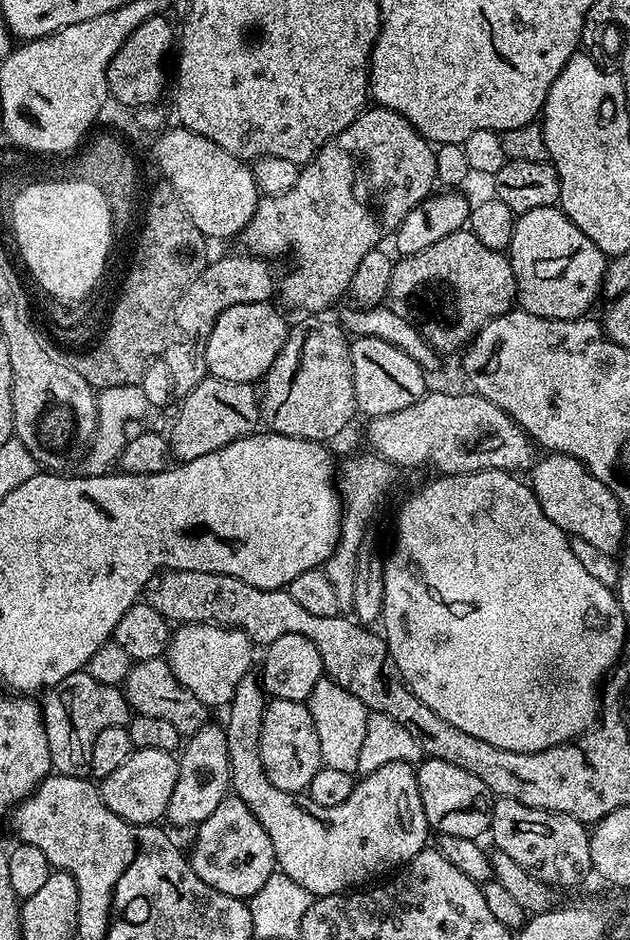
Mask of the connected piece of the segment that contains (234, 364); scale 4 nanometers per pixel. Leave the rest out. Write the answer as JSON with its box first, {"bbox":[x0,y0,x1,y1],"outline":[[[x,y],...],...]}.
{"bbox":[206,302,289,384],"outline":[[[261,302],[258,304],[239,304],[230,306],[218,314],[214,326],[210,330],[210,338],[206,342],[206,366],[208,375],[217,376],[226,382],[242,382],[252,384],[263,378],[270,370],[274,358],[278,358],[278,350],[288,337],[289,321],[284,321],[284,316],[276,308],[271,308],[271,303]]]}

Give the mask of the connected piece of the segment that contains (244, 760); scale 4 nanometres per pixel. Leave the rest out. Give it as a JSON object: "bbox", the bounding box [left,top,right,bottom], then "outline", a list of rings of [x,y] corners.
{"bbox":[222,682,430,897],"outline":[[[245,682],[237,686],[232,700],[226,705],[228,717],[222,720],[226,734],[226,746],[230,754],[230,770],[232,771],[231,791],[262,822],[262,830],[270,834],[270,846],[274,846],[276,863],[279,871],[310,892],[313,897],[335,896],[355,889],[363,880],[384,872],[387,868],[399,869],[407,866],[429,843],[430,829],[426,822],[426,810],[422,810],[422,798],[416,781],[416,768],[406,761],[390,762],[378,767],[373,773],[361,775],[356,785],[350,790],[350,796],[338,806],[318,806],[306,794],[278,790],[270,778],[266,778],[264,768],[260,764],[260,735],[262,734],[262,718],[266,693],[259,683]]]}

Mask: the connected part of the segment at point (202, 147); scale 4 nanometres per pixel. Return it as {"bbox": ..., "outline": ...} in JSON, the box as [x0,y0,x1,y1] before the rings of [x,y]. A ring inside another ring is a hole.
{"bbox":[152,127,262,238],"outline":[[[165,127],[155,140],[152,152],[164,175],[161,177],[174,190],[190,222],[194,222],[194,226],[198,226],[206,238],[239,237],[255,214],[257,202],[262,198],[256,180],[252,177],[251,167],[239,156],[222,150],[218,142],[210,142],[210,138],[202,138],[202,134],[194,134],[188,128]]]}

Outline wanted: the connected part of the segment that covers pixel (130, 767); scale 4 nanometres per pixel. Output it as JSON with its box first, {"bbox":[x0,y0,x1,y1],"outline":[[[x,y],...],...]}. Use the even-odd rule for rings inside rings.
{"bbox":[98,749,179,824],"outline":[[[135,749],[114,770],[106,774],[98,784],[102,802],[118,818],[122,818],[131,824],[156,824],[165,819],[170,806],[170,794],[174,794],[174,782],[178,782],[179,759],[173,753],[166,750],[142,750]]]}

